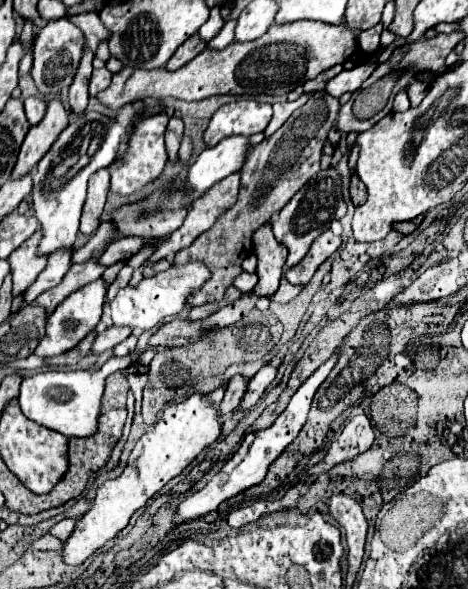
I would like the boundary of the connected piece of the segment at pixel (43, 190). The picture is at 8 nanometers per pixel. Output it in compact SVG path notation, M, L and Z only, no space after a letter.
M84 112L80 116L70 116L70 124L66 126L66 130L60 134L60 138L48 150L48 154L32 170L32 206L30 208L32 208L32 212L38 218L40 228L42 228L42 240L38 244L38 256L50 256L58 250L70 250L74 246L78 222L80 222L80 214L82 214L82 206L84 206L84 198L86 198L88 178L96 170L106 168L110 162L114 162L118 142L124 136L124 132L126 132L124 126L120 126L116 120L110 120L98 112L88 112L88 114Z

